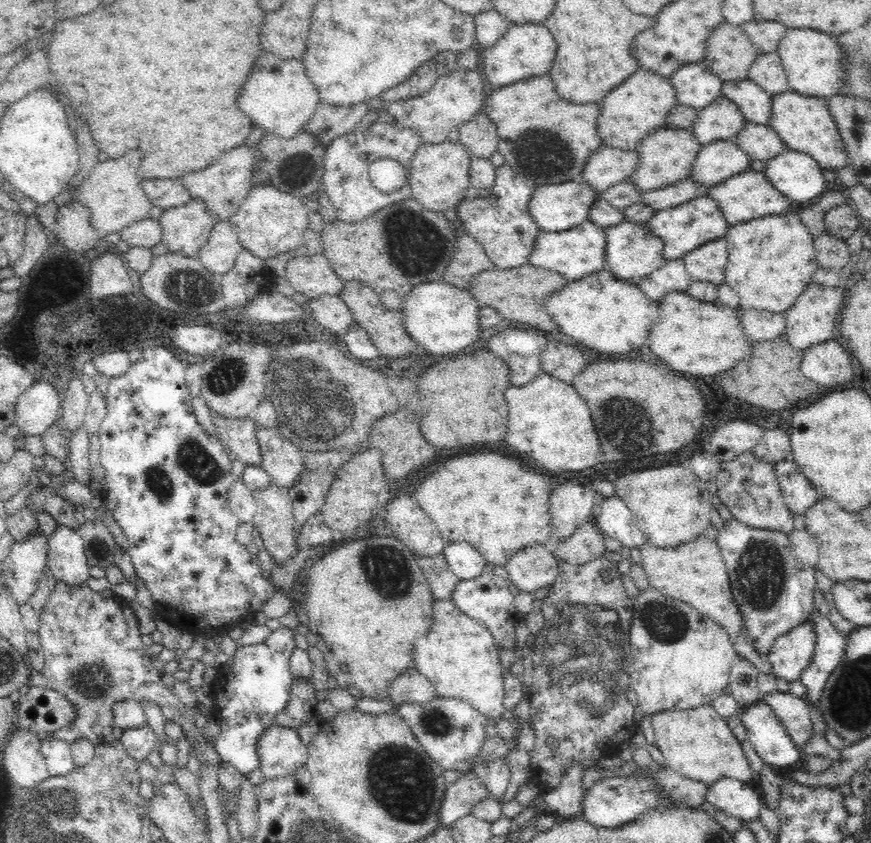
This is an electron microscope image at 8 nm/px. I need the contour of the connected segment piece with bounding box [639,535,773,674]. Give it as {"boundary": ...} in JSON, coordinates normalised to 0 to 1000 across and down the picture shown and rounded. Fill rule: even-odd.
{"boundary":[[[801,636],[793,643],[775,649],[758,650],[739,644],[735,650],[736,670],[742,677],[745,694],[750,695],[760,706],[788,714],[798,724],[823,738],[836,749],[842,762],[845,776],[866,786],[875,800],[887,800],[886,789],[879,776],[870,776],[865,762],[858,756],[854,747],[850,722],[843,713],[840,696],[834,679],[834,673],[824,644],[811,636]]]}

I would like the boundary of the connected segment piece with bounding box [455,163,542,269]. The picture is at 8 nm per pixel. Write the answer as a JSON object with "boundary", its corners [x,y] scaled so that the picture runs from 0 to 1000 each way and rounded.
{"boundary":[[[573,197],[569,203],[568,217],[561,223],[560,233],[544,236],[534,235],[522,246],[525,259],[524,265],[527,267],[527,275],[534,276],[550,287],[560,301],[561,310],[569,319],[592,318],[607,312],[608,298],[613,292],[618,276],[622,273],[612,262],[607,253],[606,238],[611,229],[617,224],[617,216],[595,206],[587,197]]]}

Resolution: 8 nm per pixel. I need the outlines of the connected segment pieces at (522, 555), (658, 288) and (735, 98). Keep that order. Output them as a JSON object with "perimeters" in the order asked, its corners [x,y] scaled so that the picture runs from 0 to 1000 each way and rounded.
{"perimeters":[[[[604,648],[583,663],[580,675],[597,702],[612,705],[638,688],[642,665],[636,662],[633,648]]],[[[782,306],[767,308],[745,325],[739,332],[732,335],[734,343],[750,357],[757,357],[768,346],[789,346],[789,342],[794,337],[792,325],[788,320],[788,314]]],[[[861,94],[853,96],[830,96],[828,112],[842,121],[856,145],[882,148],[886,140],[884,113]]]]}

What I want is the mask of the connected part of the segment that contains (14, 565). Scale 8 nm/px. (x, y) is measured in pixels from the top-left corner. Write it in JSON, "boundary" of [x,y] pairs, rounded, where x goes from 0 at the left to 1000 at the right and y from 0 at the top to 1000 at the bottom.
{"boundary":[[[42,629],[33,641],[16,644],[2,668],[2,688],[18,716],[28,716],[41,702],[54,671],[56,637]]]}

